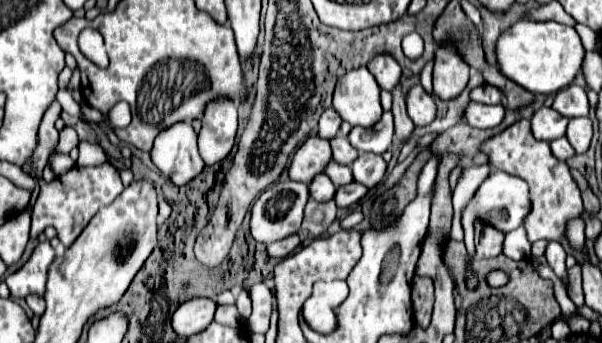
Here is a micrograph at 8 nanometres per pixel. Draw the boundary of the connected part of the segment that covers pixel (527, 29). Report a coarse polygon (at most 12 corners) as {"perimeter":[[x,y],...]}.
{"perimeter":[[519,20],[497,40],[499,72],[555,94],[581,70],[579,34]]}

